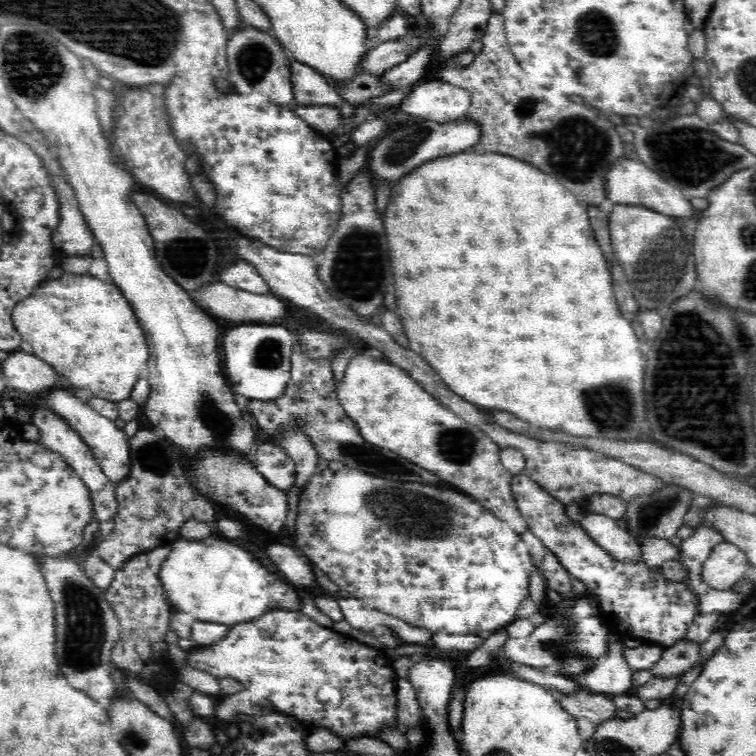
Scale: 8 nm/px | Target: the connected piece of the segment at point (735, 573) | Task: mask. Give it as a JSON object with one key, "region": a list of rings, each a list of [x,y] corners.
{"region":[[[724,541],[714,547],[700,566],[700,579],[712,589],[733,587],[749,568],[748,559],[734,544]]]}

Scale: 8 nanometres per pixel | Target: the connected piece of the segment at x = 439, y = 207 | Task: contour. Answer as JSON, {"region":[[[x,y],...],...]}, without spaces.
{"region":[[[458,152],[432,160],[432,164],[426,164],[420,170],[412,170],[396,184],[390,196],[390,204],[384,210],[384,228],[392,252],[390,260],[396,278],[396,294],[402,294],[396,314],[404,324],[410,348],[418,352],[450,386],[450,390],[460,394],[464,400],[484,406],[483,409],[487,411],[502,408],[514,412],[536,429],[557,429],[574,436],[638,441],[646,422],[646,412],[642,404],[644,349],[639,339],[634,336],[630,323],[618,314],[618,306],[612,300],[610,272],[594,240],[594,232],[588,222],[589,216],[586,216],[587,209],[576,200],[572,192],[562,188],[556,178],[546,176],[532,166],[524,160],[501,152]]]}

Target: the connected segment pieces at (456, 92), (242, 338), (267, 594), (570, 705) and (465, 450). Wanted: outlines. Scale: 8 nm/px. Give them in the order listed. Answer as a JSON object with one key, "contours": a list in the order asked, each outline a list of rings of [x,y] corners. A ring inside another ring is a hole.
{"contours":[[[[429,80],[416,84],[411,92],[400,98],[398,110],[446,122],[465,117],[470,106],[470,93],[463,88],[442,80]]],[[[246,324],[226,332],[223,339],[224,364],[232,391],[242,402],[271,403],[286,394],[292,376],[292,358],[295,351],[293,333],[284,327]]],[[[180,536],[170,544],[170,554],[159,570],[159,579],[170,604],[172,612],[190,614],[196,621],[211,622],[228,627],[260,618],[270,611],[301,612],[302,598],[290,583],[282,582],[276,574],[268,572],[264,562],[254,556],[250,550],[240,548],[236,544],[228,544],[222,540],[202,538],[202,540],[186,540]]],[[[576,695],[573,697],[556,696],[562,706],[574,718],[588,718],[592,724],[599,725],[601,722],[619,718],[618,707],[606,699],[604,695]]],[[[356,354],[349,361],[344,379],[338,384],[336,392],[346,416],[354,422],[358,432],[368,444],[382,446],[382,448],[386,446],[386,450],[396,450],[398,456],[414,462],[437,477],[440,476],[440,480],[448,482],[456,490],[474,498],[478,505],[490,511],[498,520],[504,521],[514,534],[520,536],[528,531],[526,521],[522,519],[511,492],[512,477],[515,474],[510,472],[501,461],[501,445],[496,444],[478,426],[464,420],[449,408],[444,408],[435,397],[432,398],[418,384],[414,384],[414,380],[406,376],[406,372],[398,370],[392,364],[378,362],[374,357]]]]}

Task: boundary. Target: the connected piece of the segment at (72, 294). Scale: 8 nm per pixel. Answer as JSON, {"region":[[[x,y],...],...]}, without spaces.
{"region":[[[66,270],[57,279],[47,278],[42,286],[24,300],[16,303],[11,318],[18,336],[34,346],[34,354],[48,364],[52,364],[58,373],[70,380],[69,386],[90,390],[94,397],[104,398],[115,403],[129,399],[140,374],[146,370],[150,359],[146,339],[132,312],[126,297],[112,283],[105,282],[89,272],[84,274],[69,273]]]}

